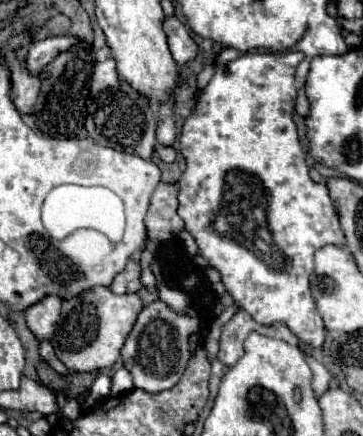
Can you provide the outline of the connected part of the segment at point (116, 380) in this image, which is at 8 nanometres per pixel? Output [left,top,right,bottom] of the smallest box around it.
[111,366,133,396]

